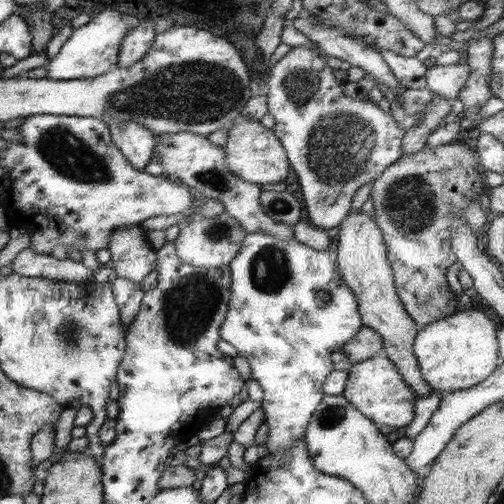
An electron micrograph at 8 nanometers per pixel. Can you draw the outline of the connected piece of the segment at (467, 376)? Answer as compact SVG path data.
M459 309L455 314L422 327L413 352L423 380L435 390L464 390L489 378L502 364L496 322L478 310Z

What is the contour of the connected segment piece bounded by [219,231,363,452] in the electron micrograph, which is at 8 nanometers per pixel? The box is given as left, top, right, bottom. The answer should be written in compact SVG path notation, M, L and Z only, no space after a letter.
M258 231L247 233L239 253L229 264L229 304L220 337L248 360L252 379L264 392L261 408L268 425L264 446L269 452L286 450L298 439L304 439L306 426L325 395L322 387L326 376L334 371L331 355L342 350L363 328L356 297L338 272L335 255L330 249L316 250L294 237L281 239Z

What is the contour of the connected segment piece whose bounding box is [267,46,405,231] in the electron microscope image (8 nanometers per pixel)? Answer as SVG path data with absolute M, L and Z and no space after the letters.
M297 46L274 64L267 79L267 113L274 117L276 123L271 131L282 143L288 162L296 173L307 204L310 224L325 231L337 227L349 215L352 198L358 188L376 180L403 155L402 141L405 135L392 113L380 108L375 94L363 98L346 97L342 89L345 82L336 82L334 70L318 51Z

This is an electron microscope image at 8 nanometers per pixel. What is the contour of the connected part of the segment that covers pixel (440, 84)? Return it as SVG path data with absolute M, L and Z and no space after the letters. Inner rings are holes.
M468 62L436 64L427 69L426 87L434 93L441 94L442 98L452 101L457 99L457 94L470 77L470 73L472 68Z

